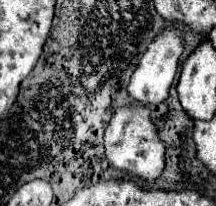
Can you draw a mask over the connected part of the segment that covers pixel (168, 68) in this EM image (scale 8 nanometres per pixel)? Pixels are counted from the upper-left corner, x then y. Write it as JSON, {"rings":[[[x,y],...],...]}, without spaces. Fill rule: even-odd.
{"rings":[[[167,28],[161,34],[157,34],[157,38],[153,38],[153,44],[149,44],[147,52],[143,54],[137,70],[131,76],[131,82],[127,86],[129,96],[143,106],[157,106],[163,104],[169,98],[169,88],[175,80],[177,74],[177,64],[179,64],[179,56],[183,52],[183,42],[181,42],[181,30],[179,28]]]}

